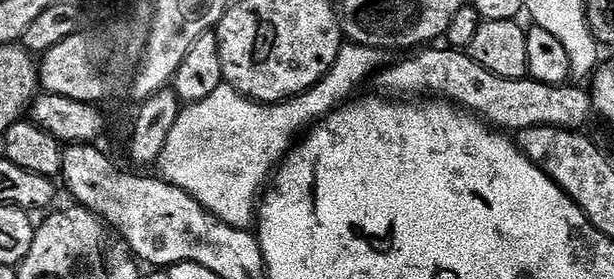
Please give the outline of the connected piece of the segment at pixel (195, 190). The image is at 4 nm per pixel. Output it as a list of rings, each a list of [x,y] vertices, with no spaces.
[[[344,43],[333,66],[329,66],[329,70],[317,83],[277,104],[262,104],[260,100],[251,100],[224,82],[217,90],[213,90],[213,94],[209,94],[209,98],[201,98],[196,104],[188,104],[180,111],[178,118],[173,122],[173,130],[169,130],[169,138],[165,138],[165,150],[161,150],[159,155],[158,175],[168,184],[188,192],[201,207],[212,212],[221,222],[234,228],[250,229],[256,223],[257,209],[265,185],[272,179],[273,173],[283,163],[287,153],[291,151],[297,137],[306,133],[317,121],[335,111],[337,106],[342,105],[352,95],[350,92],[366,76],[372,77],[392,63],[392,60],[392,53],[386,48]]]

